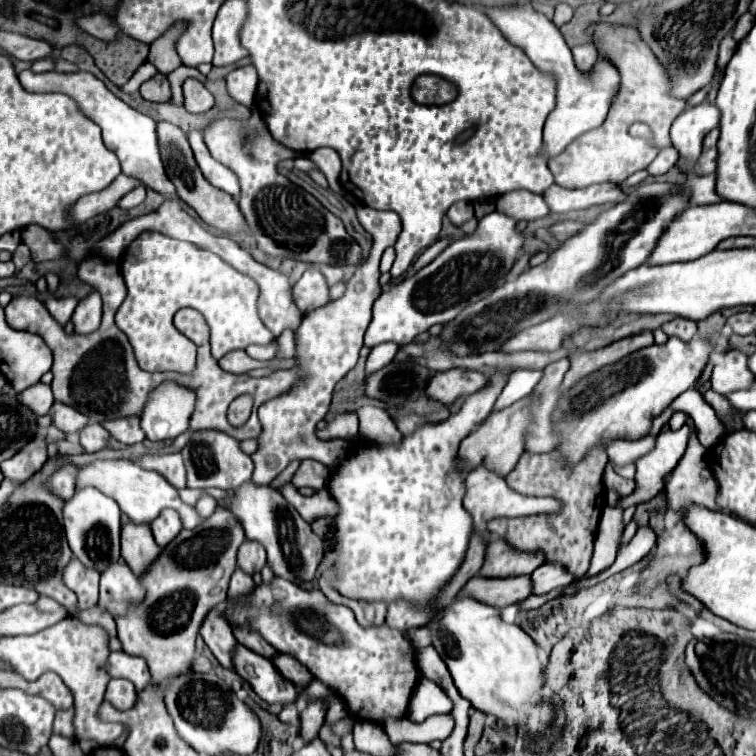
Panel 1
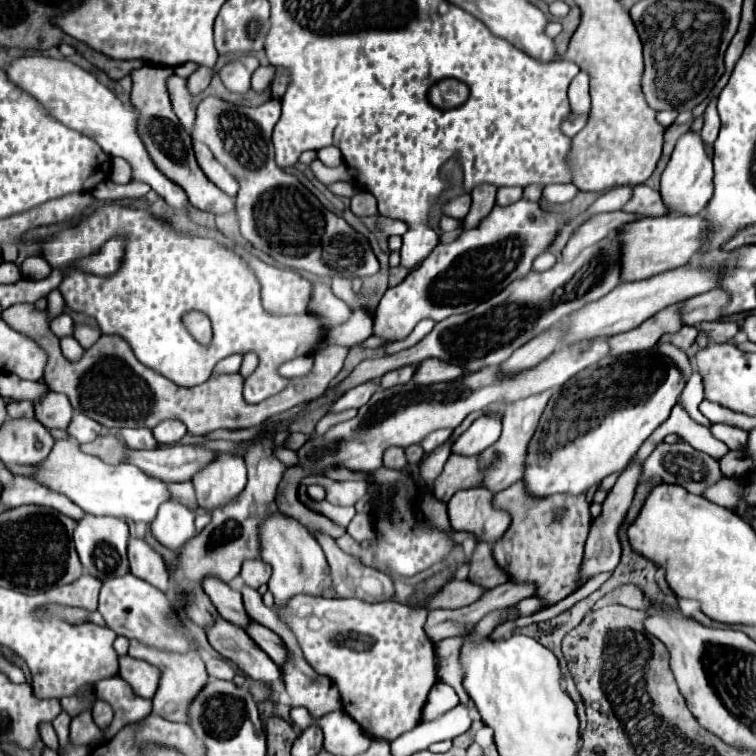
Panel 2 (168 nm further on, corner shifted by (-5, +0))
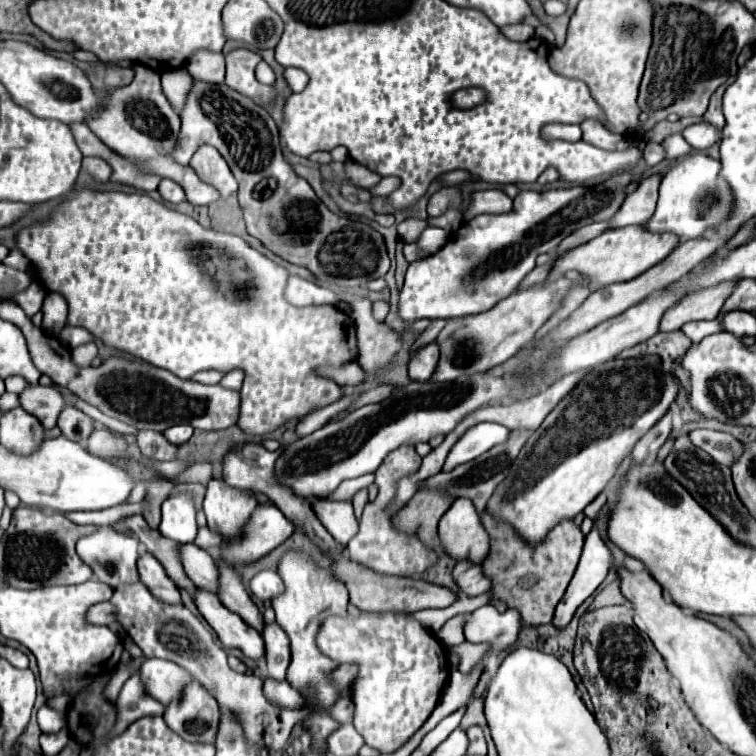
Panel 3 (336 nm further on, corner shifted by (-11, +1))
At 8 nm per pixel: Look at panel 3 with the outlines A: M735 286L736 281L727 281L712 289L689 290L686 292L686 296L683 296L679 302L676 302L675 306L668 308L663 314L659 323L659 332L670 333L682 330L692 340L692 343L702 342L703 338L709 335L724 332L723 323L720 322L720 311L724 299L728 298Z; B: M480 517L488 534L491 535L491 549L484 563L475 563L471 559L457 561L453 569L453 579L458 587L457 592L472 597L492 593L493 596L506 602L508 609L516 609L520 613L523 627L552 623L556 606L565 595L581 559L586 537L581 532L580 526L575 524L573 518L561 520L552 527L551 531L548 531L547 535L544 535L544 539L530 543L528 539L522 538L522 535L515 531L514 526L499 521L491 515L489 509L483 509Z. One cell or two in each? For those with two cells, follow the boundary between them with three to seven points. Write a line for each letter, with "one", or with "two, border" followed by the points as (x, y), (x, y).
A: two, border (719, 317), (688, 321), (682, 329)
B: two, border (482, 563), (482, 570), (492, 584), (490, 592)

